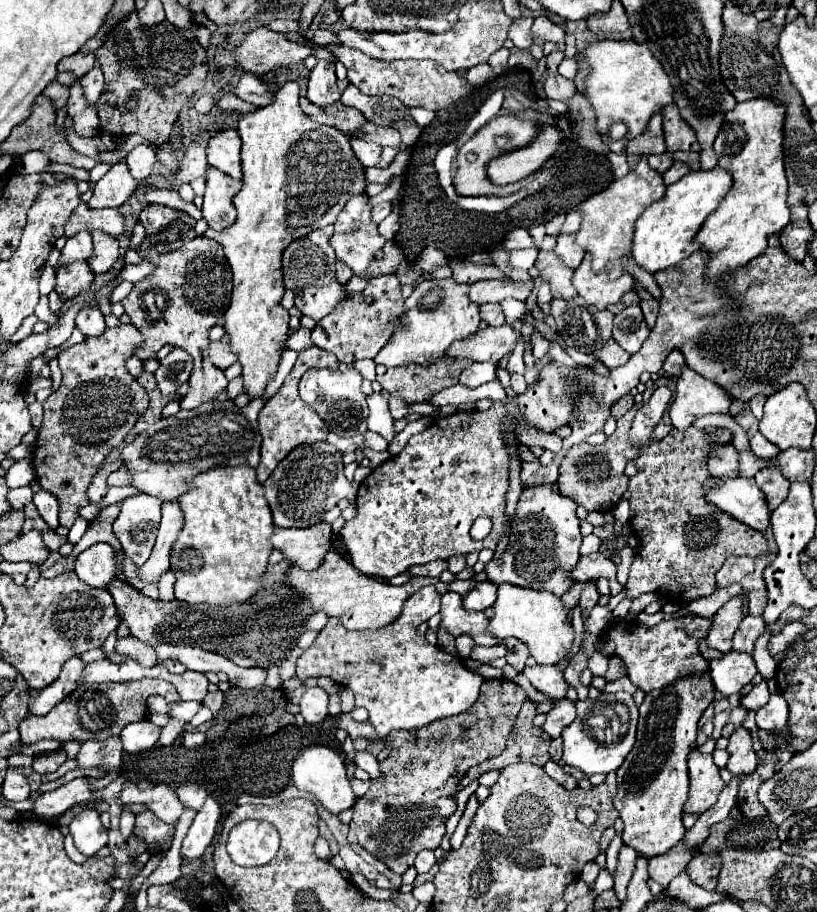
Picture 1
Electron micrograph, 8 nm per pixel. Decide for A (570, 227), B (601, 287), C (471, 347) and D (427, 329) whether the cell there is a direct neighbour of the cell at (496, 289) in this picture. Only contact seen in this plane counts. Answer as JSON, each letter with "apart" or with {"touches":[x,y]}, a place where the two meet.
{"A":"apart","B":"apart","C":"apart","D":{"touches":[469,298]}}

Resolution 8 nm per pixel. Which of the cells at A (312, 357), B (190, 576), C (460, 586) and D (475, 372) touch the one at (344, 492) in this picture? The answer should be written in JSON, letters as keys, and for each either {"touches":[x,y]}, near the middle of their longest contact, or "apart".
{"A":{"touches":[288,453]},"B":{"touches":[268,506]},"C":"apart","D":"apart"}

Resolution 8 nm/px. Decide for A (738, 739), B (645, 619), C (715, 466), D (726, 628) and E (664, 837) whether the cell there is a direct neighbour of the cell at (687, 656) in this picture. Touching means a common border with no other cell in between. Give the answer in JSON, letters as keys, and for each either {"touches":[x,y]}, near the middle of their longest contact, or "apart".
{"A":"apart","B":{"touches":[648,626]},"C":"apart","D":{"touches":[708,629]},"E":{"touches":[678,680]}}

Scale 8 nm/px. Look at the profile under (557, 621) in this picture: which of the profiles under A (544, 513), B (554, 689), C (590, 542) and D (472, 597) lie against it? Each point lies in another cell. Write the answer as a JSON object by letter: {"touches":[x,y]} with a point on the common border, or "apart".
{"A":{"touches":[530,588]},"B":{"touches":[545,664]},"C":"apart","D":{"touches":[496,596]}}

